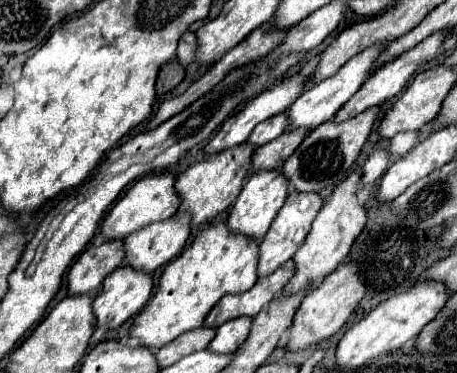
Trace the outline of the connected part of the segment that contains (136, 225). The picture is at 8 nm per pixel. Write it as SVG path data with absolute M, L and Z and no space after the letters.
M156 173L156 175L148 175L140 181L136 181L110 209L110 213L106 215L106 219L102 221L102 235L106 237L106 241L114 241L114 239L124 239L126 235L144 229L146 225L170 219L178 209L178 197L174 191L174 175L172 173Z

